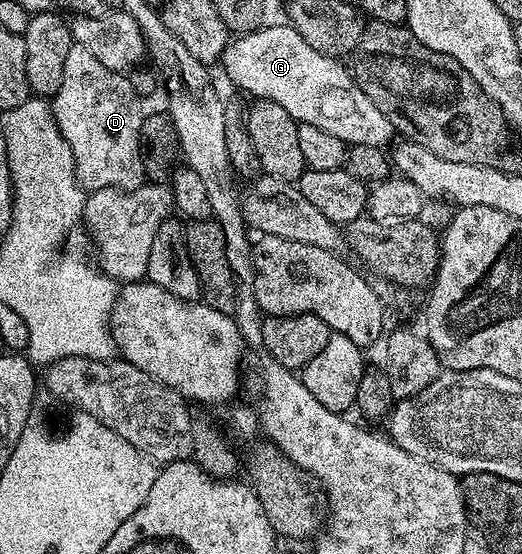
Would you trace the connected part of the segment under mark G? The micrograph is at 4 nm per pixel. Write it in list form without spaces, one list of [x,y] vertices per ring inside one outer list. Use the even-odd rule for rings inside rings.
[[[288,22],[270,26],[266,24],[255,32],[235,37],[226,46],[220,59],[220,66],[223,66],[225,74],[240,89],[252,94],[250,96],[255,99],[266,98],[280,104],[280,108],[284,108],[299,125],[306,123],[314,128],[321,128],[347,146],[368,144],[369,147],[387,147],[387,143],[396,136],[390,118],[364,95],[363,90],[356,84],[353,73],[342,65],[344,64],[339,59],[317,52]]]

